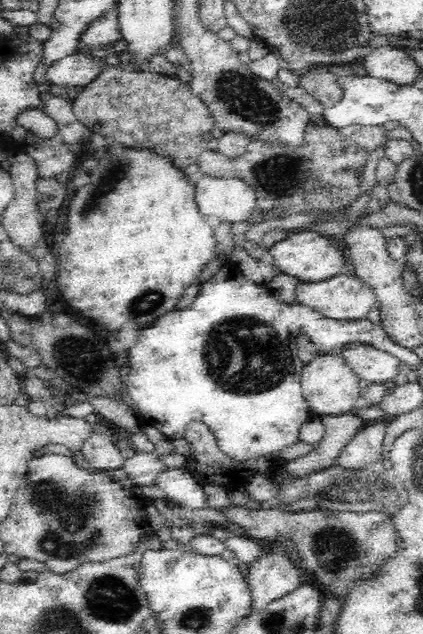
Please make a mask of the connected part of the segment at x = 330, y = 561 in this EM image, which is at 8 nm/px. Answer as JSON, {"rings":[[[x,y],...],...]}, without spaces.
{"rings":[[[275,504],[271,509],[249,509],[238,505],[222,506],[217,513],[225,522],[238,524],[255,540],[258,538],[271,541],[278,533],[288,533],[298,543],[296,558],[304,559],[299,566],[305,573],[315,574],[324,584],[324,592],[346,596],[349,582],[364,576],[364,570],[370,570],[388,555],[393,555],[395,530],[389,514],[368,512],[364,514],[350,511],[330,511],[312,509],[311,511],[286,511]]]}

